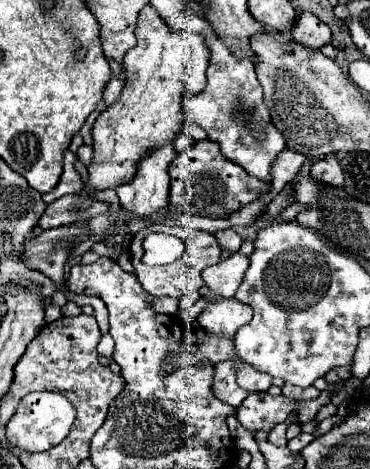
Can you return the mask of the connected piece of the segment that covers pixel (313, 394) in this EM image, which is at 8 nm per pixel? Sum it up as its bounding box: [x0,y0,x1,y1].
[281,384,321,400]

